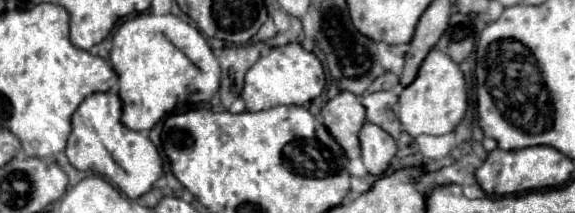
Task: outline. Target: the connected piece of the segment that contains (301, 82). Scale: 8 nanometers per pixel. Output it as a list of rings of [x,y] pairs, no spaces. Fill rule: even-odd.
[[[287,43],[271,49],[269,55],[261,57],[247,73],[241,97],[247,111],[261,111],[275,105],[305,105],[319,97],[325,87],[325,73],[321,61],[305,51],[299,43]]]

